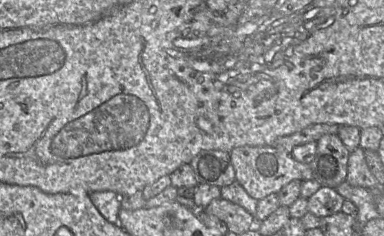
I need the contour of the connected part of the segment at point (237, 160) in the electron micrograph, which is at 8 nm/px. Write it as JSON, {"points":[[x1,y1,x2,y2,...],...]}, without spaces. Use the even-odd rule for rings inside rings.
{"points":[[239,146,230,151,236,181,256,200,278,193,292,180,306,181,313,178,309,164,295,160,291,153,274,146]]}

